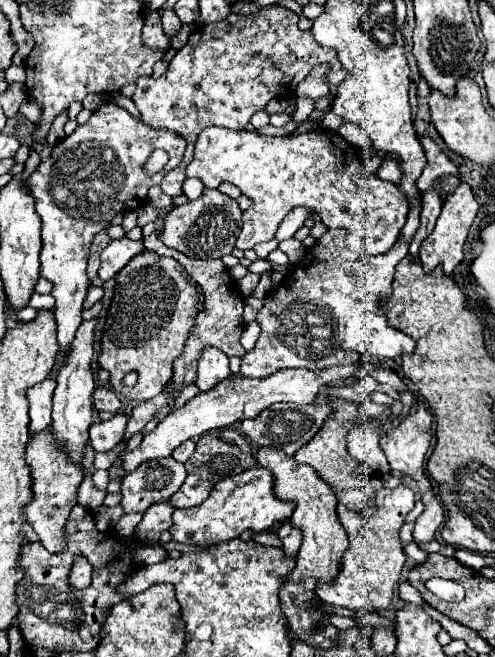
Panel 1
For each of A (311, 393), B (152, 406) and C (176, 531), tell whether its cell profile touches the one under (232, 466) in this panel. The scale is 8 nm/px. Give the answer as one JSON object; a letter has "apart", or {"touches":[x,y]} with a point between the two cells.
{"A":{"touches":[214,429]},"B":"apart","C":{"touches":[213,487]}}

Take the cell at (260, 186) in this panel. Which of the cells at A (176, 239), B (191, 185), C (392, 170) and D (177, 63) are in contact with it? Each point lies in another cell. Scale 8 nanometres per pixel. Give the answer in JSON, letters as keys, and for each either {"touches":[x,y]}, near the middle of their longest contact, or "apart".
{"A":{"touches":[240,228]},"B":{"touches":[199,180]},"C":{"touches":[386,180]},"D":{"touches":[197,139]}}

